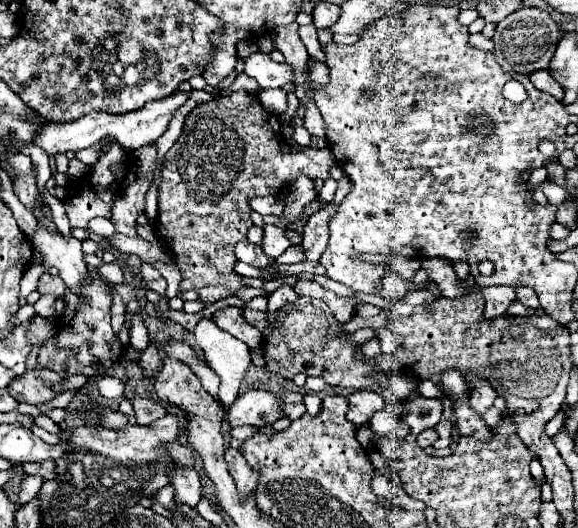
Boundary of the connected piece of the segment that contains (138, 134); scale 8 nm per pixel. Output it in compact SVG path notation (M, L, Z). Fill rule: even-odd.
M176 91L164 99L158 101L150 101L144 107L140 107L138 111L130 111L130 113L122 113L122 115L110 115L110 113L102 113L102 111L94 111L84 115L78 121L72 123L46 123L46 129L42 129L42 133L38 135L38 141L34 141L36 145L40 145L48 155L56 155L56 153L68 153L68 151L80 151L80 149L88 149L94 143L98 143L104 137L112 137L116 139L122 147L126 147L128 151L136 151L142 145L156 141L166 129L170 119L174 117L174 113L190 99L190 93L184 91Z

